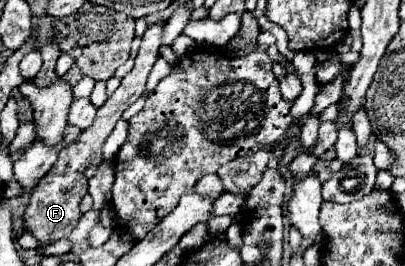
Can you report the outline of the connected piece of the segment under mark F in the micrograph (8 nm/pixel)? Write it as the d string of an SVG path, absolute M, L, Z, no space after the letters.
M152 24L144 36L142 36L142 44L136 56L136 66L132 68L132 72L128 76L124 76L120 88L108 98L108 102L98 110L94 122L90 128L86 128L72 144L68 144L68 148L60 150L60 156L56 160L56 164L52 166L52 170L48 172L48 176L44 176L40 180L40 184L34 188L30 202L26 204L26 210L22 214L24 220L24 230L30 230L32 236L40 242L40 244L50 244L56 242L60 238L66 238L74 226L78 224L82 212L80 212L80 200L86 196L88 192L88 180L94 176L96 168L102 164L102 144L104 140L110 136L112 128L116 126L116 122L122 118L122 112L134 104L146 86L148 74L158 58L158 48L162 42L162 32L164 26L162 24Z

